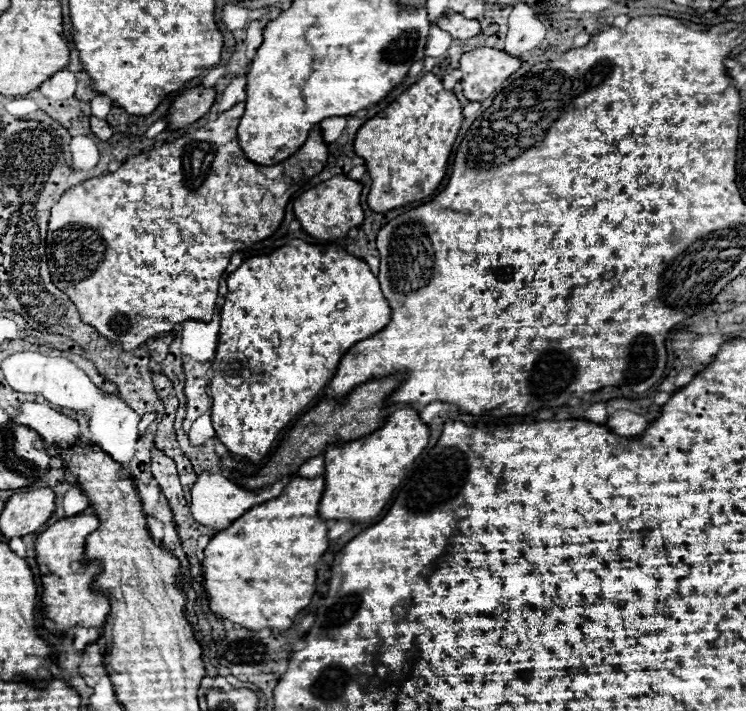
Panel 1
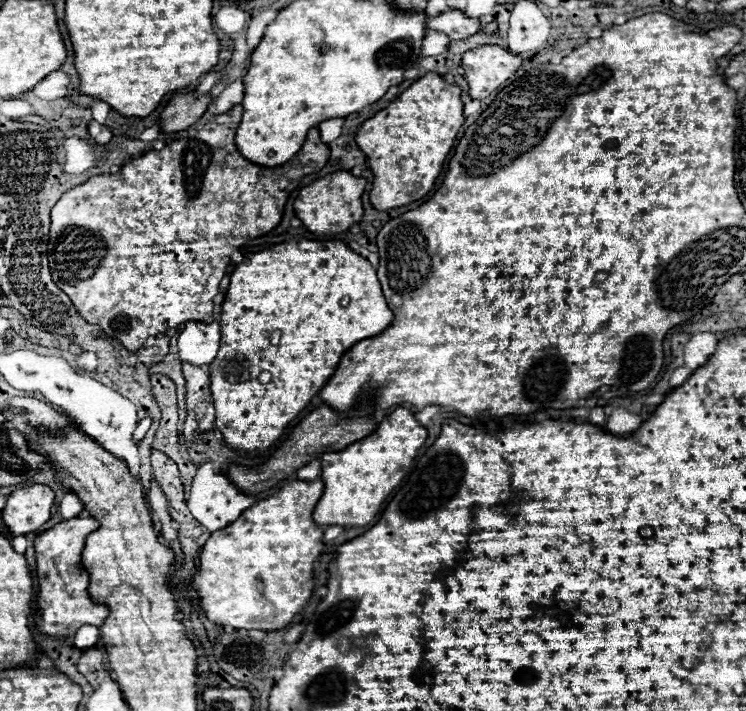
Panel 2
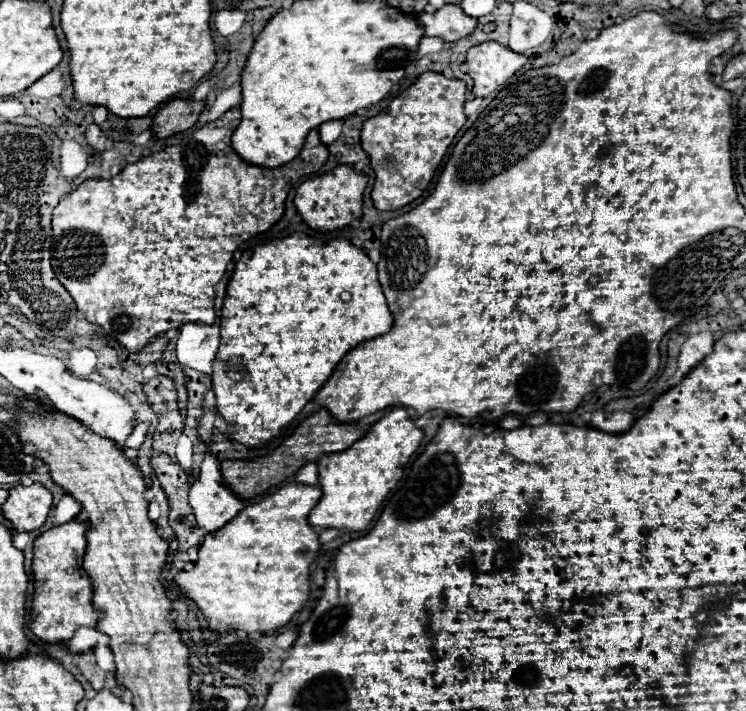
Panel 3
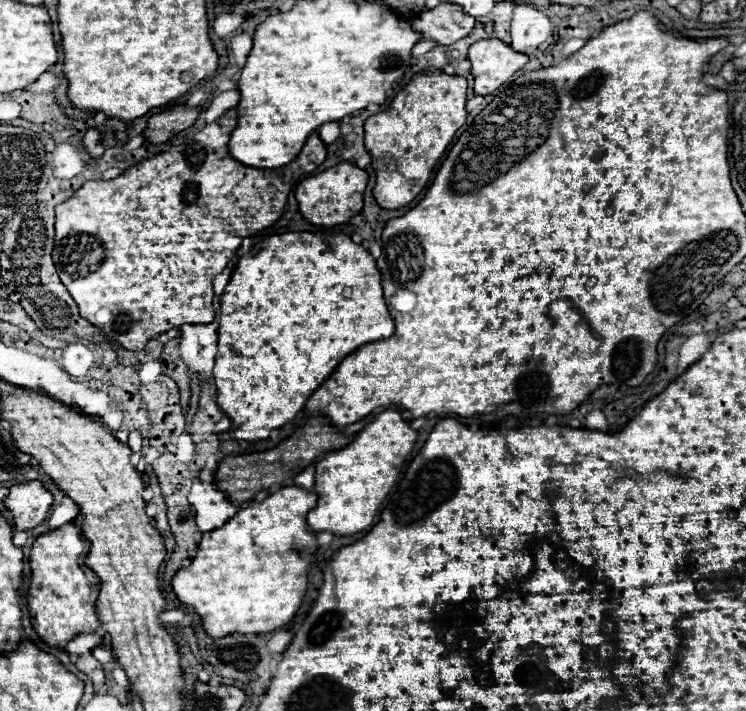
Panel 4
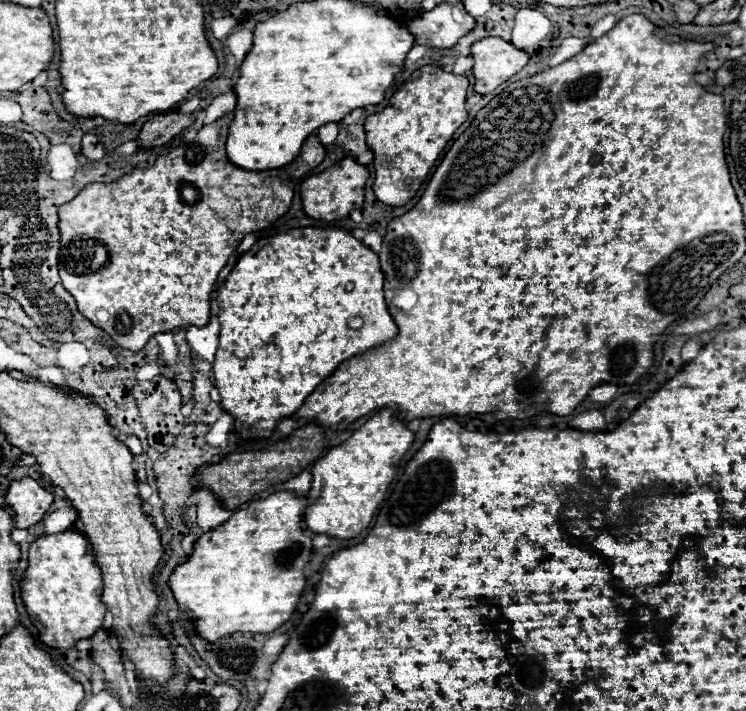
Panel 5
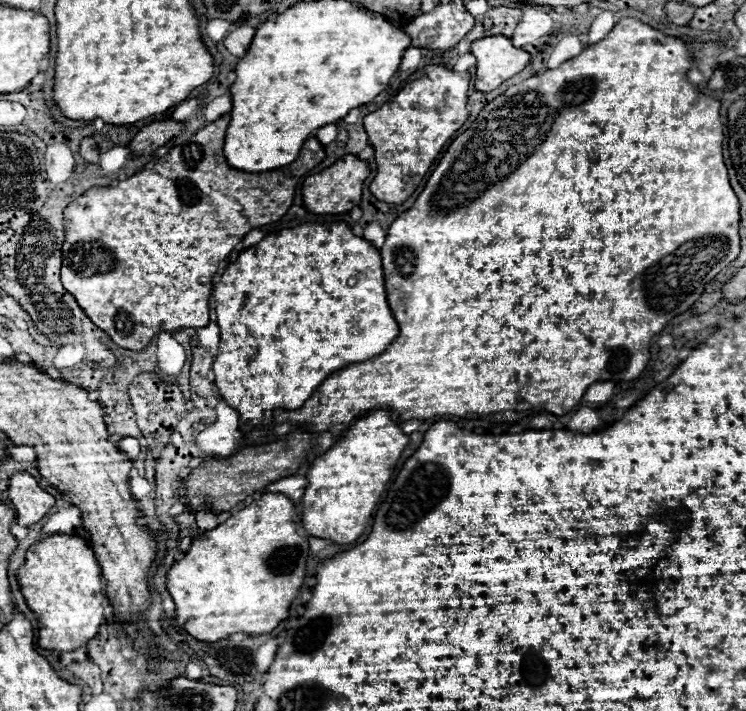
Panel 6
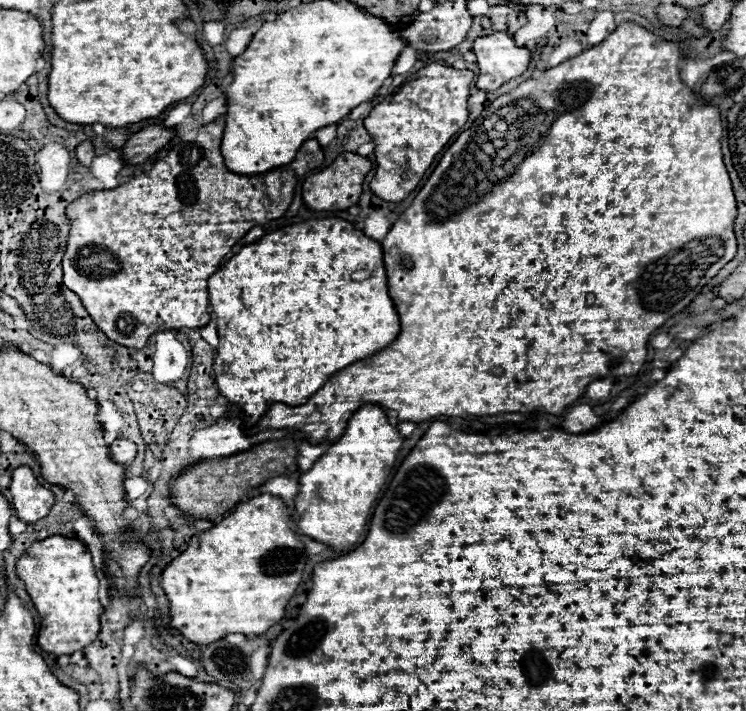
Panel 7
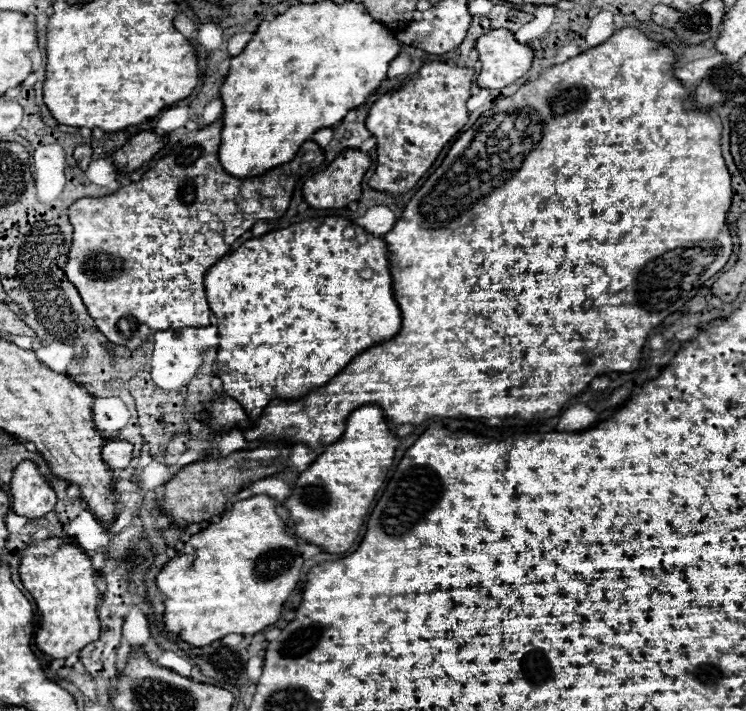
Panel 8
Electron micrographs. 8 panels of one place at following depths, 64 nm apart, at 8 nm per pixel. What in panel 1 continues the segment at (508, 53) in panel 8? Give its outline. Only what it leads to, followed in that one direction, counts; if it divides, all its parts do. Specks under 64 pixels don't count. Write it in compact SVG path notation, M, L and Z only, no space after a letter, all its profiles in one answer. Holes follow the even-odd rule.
M476 48L462 54L462 92L470 102L486 100L518 68L520 60L494 48Z

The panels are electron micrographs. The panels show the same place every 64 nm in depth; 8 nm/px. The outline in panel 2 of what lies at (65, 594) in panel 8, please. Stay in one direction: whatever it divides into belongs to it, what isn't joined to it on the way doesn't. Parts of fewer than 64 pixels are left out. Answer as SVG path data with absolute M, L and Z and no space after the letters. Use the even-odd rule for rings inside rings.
M70 518L54 528L42 532L36 536L36 572L38 572L38 608L40 608L41 619L36 624L36 629L48 636L66 637L74 635L80 626L92 624L102 626L108 616L106 604L96 604L88 594L88 580L90 574L86 568L82 568L82 546L90 532L98 528L98 520L88 518Z

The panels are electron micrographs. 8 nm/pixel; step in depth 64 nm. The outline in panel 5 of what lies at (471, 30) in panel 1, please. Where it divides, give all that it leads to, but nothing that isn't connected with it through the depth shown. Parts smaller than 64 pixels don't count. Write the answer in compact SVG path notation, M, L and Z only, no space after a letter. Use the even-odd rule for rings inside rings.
M460 2L438 4L430 12L422 12L408 24L408 30L416 36L416 44L428 44L436 48L452 48L462 36L474 28L476 20L464 10Z

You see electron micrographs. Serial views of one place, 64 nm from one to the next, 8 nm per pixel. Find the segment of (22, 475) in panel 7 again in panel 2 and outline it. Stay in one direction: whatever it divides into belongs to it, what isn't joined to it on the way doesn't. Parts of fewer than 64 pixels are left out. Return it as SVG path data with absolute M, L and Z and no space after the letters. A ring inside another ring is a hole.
M34 484L16 490L8 496L2 510L2 520L12 536L22 536L38 530L50 518L54 492L44 484Z

